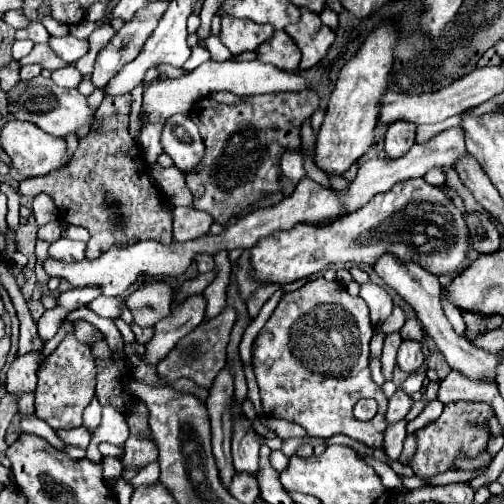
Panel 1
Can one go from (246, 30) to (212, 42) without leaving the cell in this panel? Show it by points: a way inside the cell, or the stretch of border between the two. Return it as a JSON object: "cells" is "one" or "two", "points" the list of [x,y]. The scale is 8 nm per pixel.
{"cells":"two","points":[[219,36],[223,45],[234,55]]}

